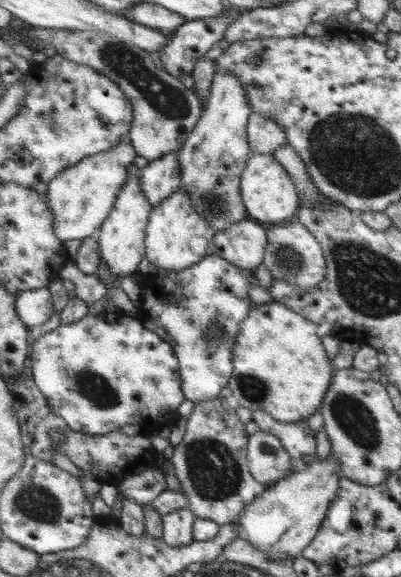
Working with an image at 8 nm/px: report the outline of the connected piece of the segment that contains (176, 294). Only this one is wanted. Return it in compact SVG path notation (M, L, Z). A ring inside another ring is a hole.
M211 252L207 258L185 270L142 276L138 319L176 349L186 399L196 403L217 398L232 379L237 337L253 307L249 290L251 286L259 285L255 269L241 268ZM153 294L157 294L157 298L153 298Z

